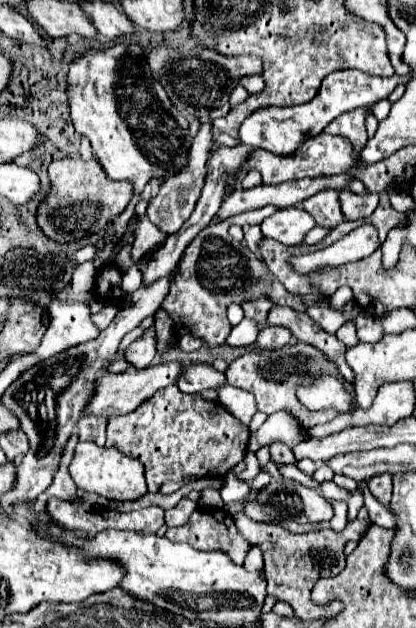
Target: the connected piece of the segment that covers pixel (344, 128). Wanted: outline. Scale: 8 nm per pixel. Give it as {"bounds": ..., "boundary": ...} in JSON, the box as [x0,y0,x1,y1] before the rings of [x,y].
{"bounds":[325,109,367,151],"boundary":[[[355,109],[341,117],[337,117],[329,127],[325,127],[325,133],[341,135],[351,141],[355,151],[361,151],[367,145],[367,133],[365,133],[365,117],[367,109]]]}

